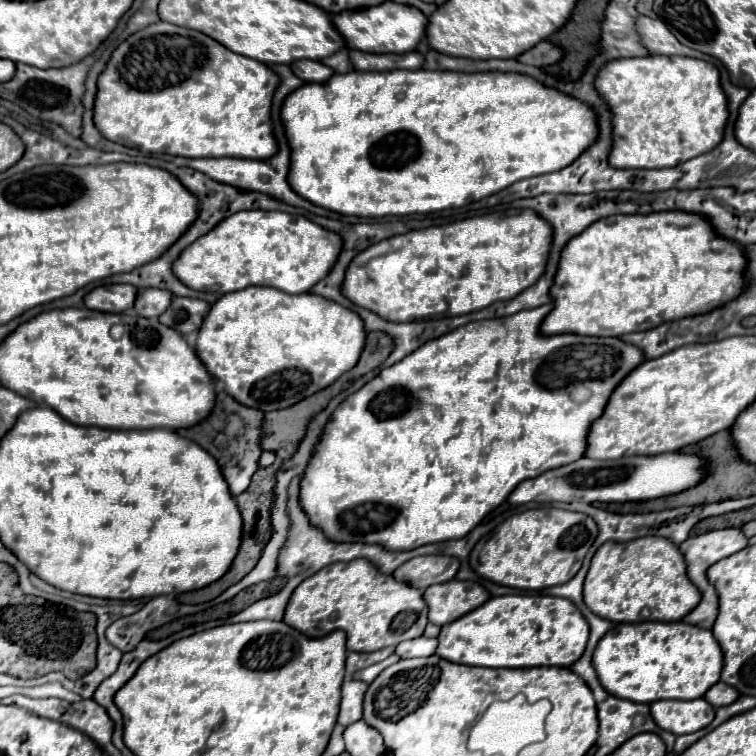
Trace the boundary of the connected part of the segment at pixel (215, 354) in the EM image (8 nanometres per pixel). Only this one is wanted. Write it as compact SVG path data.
M250 286L216 300L198 332L196 352L230 396L270 412L316 394L354 368L364 340L362 318L338 302L310 292L284 294L270 286Z

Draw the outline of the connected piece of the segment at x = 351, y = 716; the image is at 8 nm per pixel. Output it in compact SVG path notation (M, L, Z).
M350 680L350 682L342 684L342 702L340 702L338 724L348 726L362 718L362 702L364 702L366 690L368 690L368 684L360 682L360 680Z

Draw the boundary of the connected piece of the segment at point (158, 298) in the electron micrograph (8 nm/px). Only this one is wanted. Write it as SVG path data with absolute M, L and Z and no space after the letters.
M146 288L136 298L134 310L142 318L158 318L170 306L172 298L174 298L172 292L166 292L160 288Z

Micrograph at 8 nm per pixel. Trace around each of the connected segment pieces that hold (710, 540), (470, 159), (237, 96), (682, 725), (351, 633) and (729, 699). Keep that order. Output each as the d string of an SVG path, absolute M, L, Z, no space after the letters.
M712 530L700 536L692 536L680 544L686 560L688 576L692 582L706 582L706 570L722 556L730 556L748 546L748 538L738 530Z
M394 70L394 72L348 72L348 74L334 74L328 82L304 83L298 90L294 90L282 106L282 120L286 128L286 136L292 148L292 164L290 164L290 186L302 198L322 206L326 210L334 210L348 216L362 216L362 218L384 218L384 216L406 216L406 214L428 214L446 208L460 208L490 194L496 194L510 184L548 174L566 164L572 164L594 140L598 140L598 118L594 108L582 104L578 98L566 96L556 88L546 88L538 84L532 76L518 74L518 72L450 72L450 70Z
M160 20L138 30L112 52L106 70L98 78L94 124L108 140L142 152L185 158L268 159L278 152L270 118L272 96L278 84L280 78L270 66L236 54L198 30Z
M658 700L650 704L654 722L676 736L692 734L706 728L714 720L714 708L704 700Z
M358 558L334 562L306 578L294 590L286 606L284 622L310 638L320 638L340 628L348 636L348 652L374 652L422 636L424 626L428 624L426 614L428 606L424 604L420 590L394 580L394 576L376 572L374 564L366 558Z
M714 684L706 694L704 698L714 706L714 708L720 708L720 706L726 706L726 704L732 704L736 698L738 698L738 692L734 688L730 688L728 684Z

